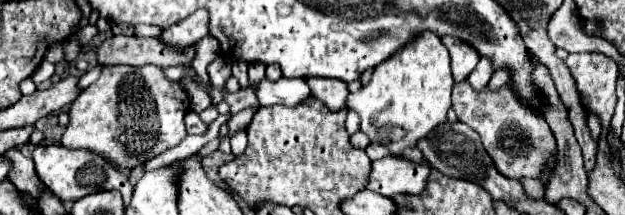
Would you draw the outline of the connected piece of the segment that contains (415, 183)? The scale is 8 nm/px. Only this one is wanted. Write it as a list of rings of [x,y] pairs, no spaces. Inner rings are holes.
[[[386,156],[372,162],[368,190],[384,196],[424,192],[430,178],[430,164],[412,162],[400,156]]]

